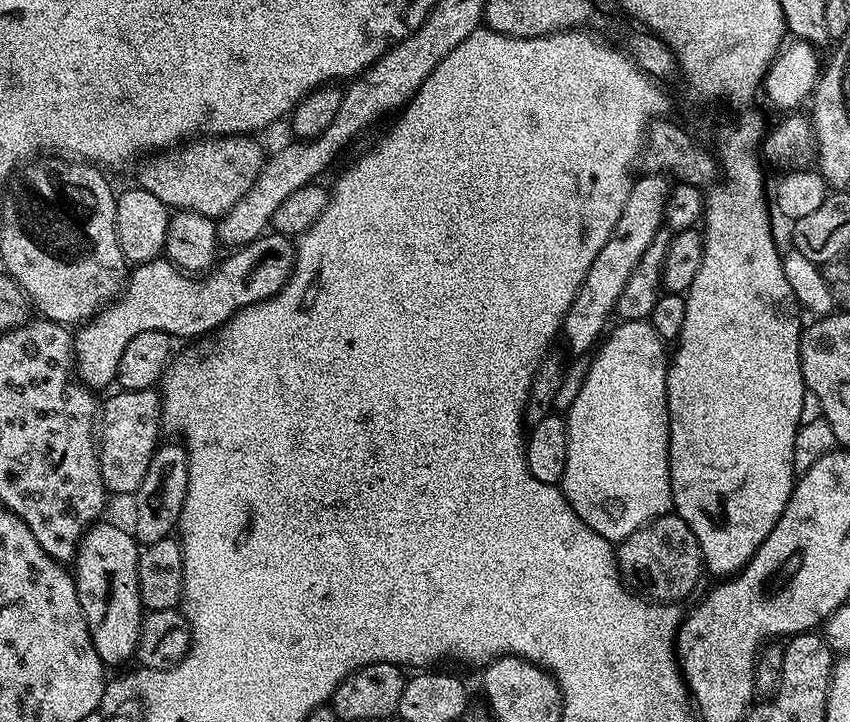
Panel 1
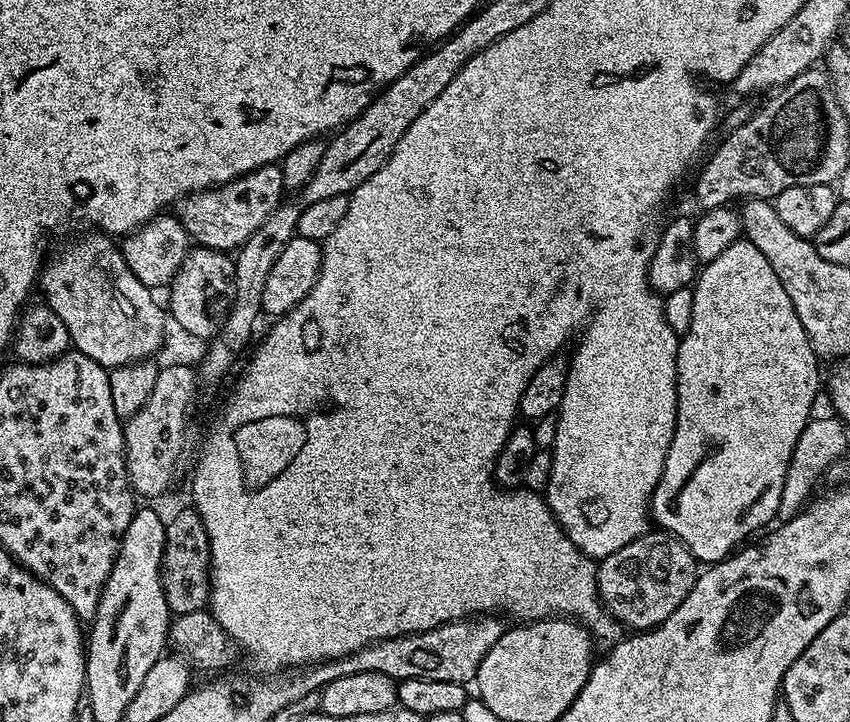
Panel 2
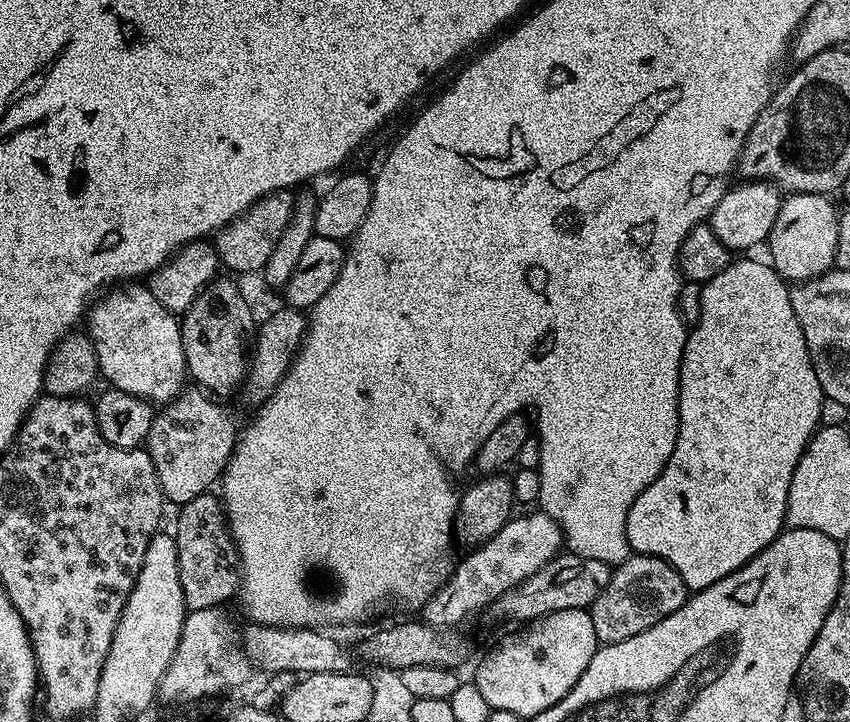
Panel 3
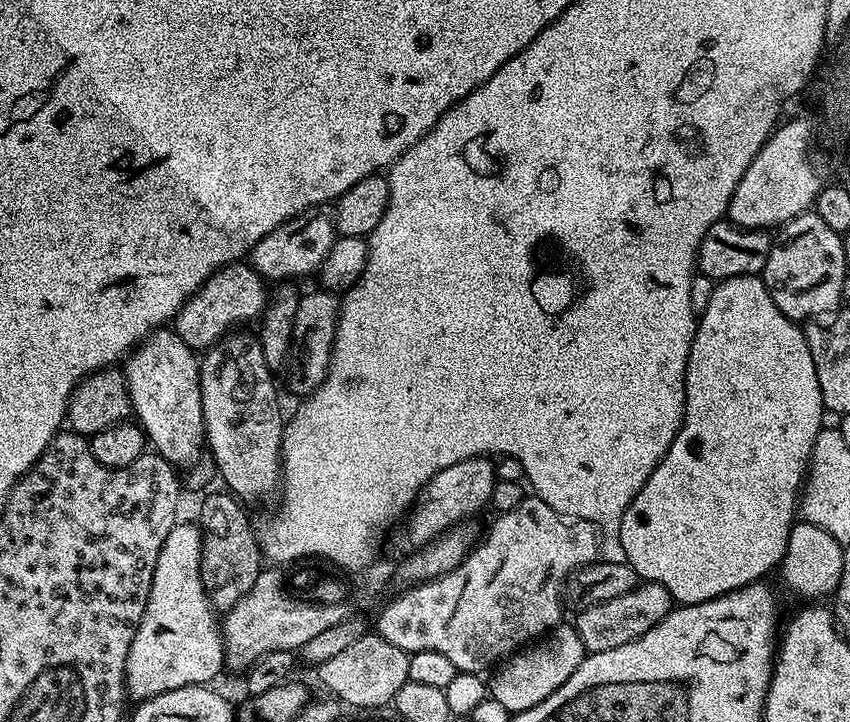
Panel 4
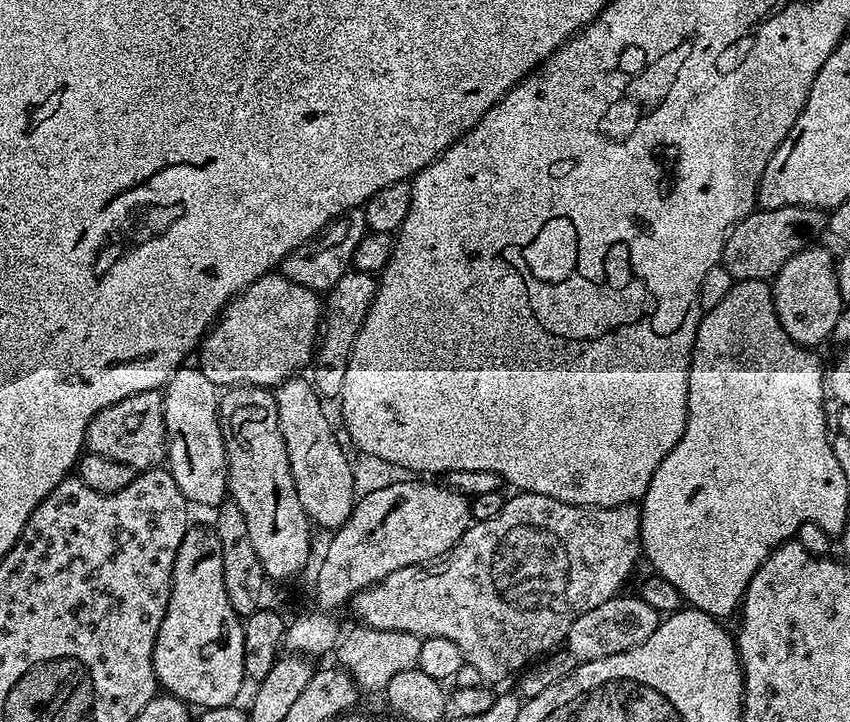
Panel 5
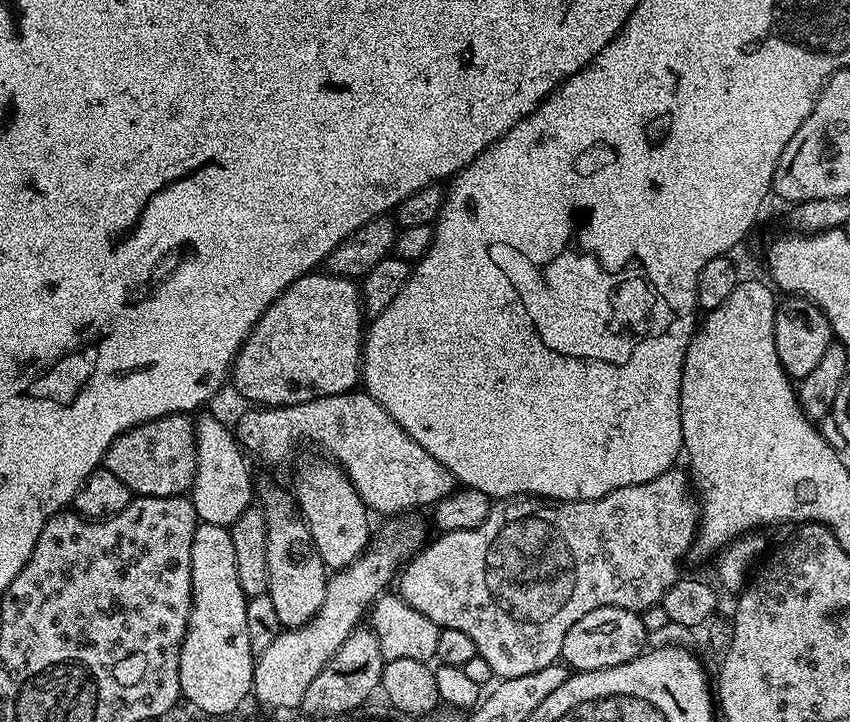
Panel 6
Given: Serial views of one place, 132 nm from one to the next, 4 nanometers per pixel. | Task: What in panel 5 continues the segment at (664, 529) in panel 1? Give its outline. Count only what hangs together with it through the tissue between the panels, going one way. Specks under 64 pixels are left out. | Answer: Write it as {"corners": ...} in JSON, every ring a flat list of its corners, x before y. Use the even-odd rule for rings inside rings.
{"corners":[[621,594,602,602,602,606,594,606,594,610,585,610,582,615,576,617,570,626,566,651,576,661,597,660,598,658,610,658,610,654,618,654,646,642,650,634,660,624,661,613,653,606,640,600,636,594]]}

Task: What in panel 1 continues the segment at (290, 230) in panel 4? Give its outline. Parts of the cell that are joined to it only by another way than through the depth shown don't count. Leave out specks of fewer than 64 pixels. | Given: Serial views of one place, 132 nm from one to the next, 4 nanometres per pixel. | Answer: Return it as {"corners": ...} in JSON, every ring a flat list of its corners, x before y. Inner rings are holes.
{"corners":[[248,134,200,139,149,155,140,168,138,184,170,210,219,218,232,209,234,202,238,202,250,186,254,186,258,174,264,169,266,151,256,141,259,139]]}

